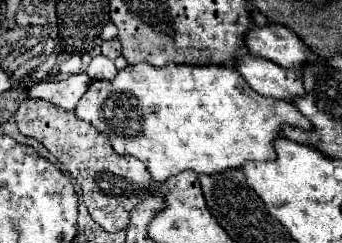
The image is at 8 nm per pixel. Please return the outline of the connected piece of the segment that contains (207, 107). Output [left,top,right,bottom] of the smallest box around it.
[74,64,310,182]

